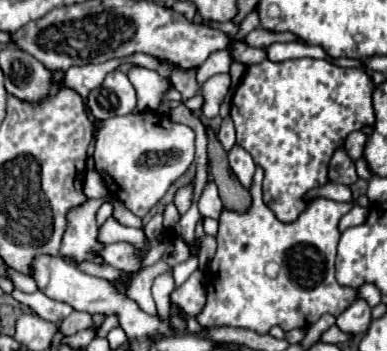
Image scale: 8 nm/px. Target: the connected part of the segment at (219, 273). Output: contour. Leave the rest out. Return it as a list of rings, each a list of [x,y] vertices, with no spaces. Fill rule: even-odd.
[[[257,167],[253,175],[251,209],[245,213],[235,213],[235,211],[221,213],[219,233],[217,233],[217,253],[205,275],[207,277],[207,305],[197,317],[197,321],[203,327],[241,327],[241,329],[251,329],[259,335],[267,335],[271,327],[275,325],[279,325],[283,331],[309,329],[313,323],[317,323],[321,315],[331,313],[337,317],[357,299],[357,293],[353,289],[341,287],[335,281],[335,251],[339,243],[337,223],[353,205],[337,203],[331,199],[315,199],[293,223],[283,223],[263,203],[261,173],[263,169]],[[269,261],[275,261],[279,265],[279,275],[273,279],[265,275],[265,265]]]

